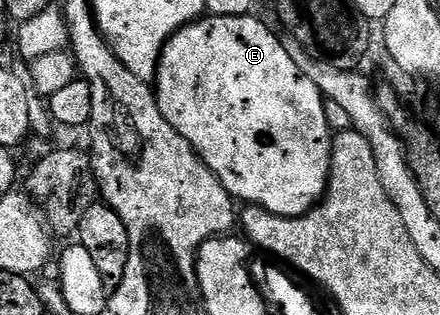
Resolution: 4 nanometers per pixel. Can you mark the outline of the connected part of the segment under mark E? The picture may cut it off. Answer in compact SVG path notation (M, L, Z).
M202 16L175 31L157 61L155 93L167 124L191 144L238 203L262 206L275 216L298 218L325 197L334 140L325 115L325 99L313 81L299 72L295 60L287 56L284 41L277 39L257 16Z

